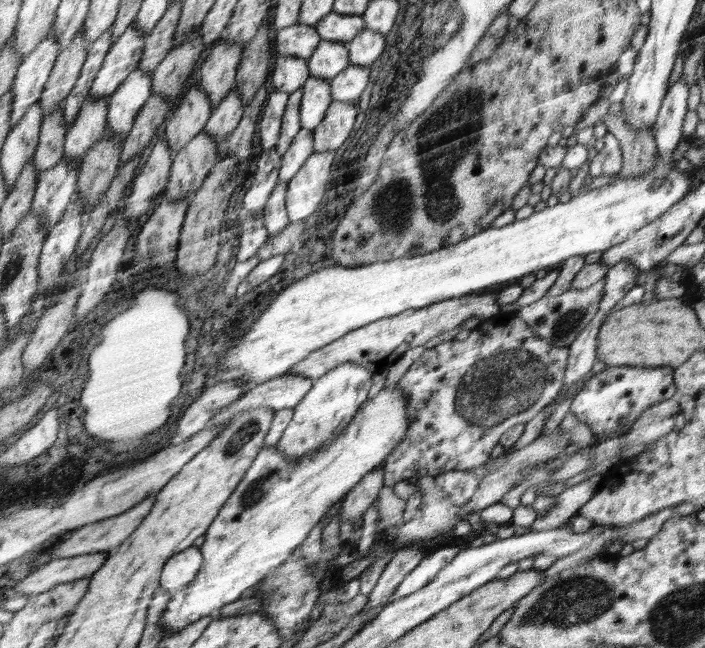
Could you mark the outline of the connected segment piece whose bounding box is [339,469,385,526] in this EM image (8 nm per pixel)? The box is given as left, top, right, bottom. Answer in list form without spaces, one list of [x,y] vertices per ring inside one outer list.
[[[382,469],[375,470],[360,481],[344,499],[340,512],[340,526],[348,520],[352,524],[357,518],[363,516],[366,509],[377,500],[380,490],[384,488],[384,472]]]

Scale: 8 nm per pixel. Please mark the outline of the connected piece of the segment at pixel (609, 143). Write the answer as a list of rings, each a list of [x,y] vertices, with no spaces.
[[[606,133],[604,142],[598,146],[598,153],[589,166],[589,175],[593,178],[596,176],[614,176],[621,170],[622,153],[619,140],[613,134]]]

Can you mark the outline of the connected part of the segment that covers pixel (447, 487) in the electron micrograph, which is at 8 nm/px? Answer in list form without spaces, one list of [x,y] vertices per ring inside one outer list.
[[[480,468],[440,474],[434,480],[436,486],[440,486],[444,492],[447,492],[456,506],[462,506],[471,500],[476,492],[476,486],[479,486],[484,477],[485,468]]]

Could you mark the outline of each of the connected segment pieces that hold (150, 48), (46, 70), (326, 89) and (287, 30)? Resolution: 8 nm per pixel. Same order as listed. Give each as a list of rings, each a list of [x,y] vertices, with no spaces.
[[[183,2],[170,3],[164,16],[158,24],[146,36],[141,59],[139,60],[140,71],[152,71],[156,69],[164,57],[174,47],[174,35],[181,15]]]
[[[52,29],[52,32],[19,64],[11,86],[11,128],[18,124],[28,108],[41,97],[58,55],[58,41]]]
[[[310,78],[301,90],[303,92],[299,110],[301,128],[313,131],[326,116],[331,97],[330,80]]]
[[[298,22],[276,31],[273,48],[277,55],[308,60],[320,41],[320,35],[313,26]]]

